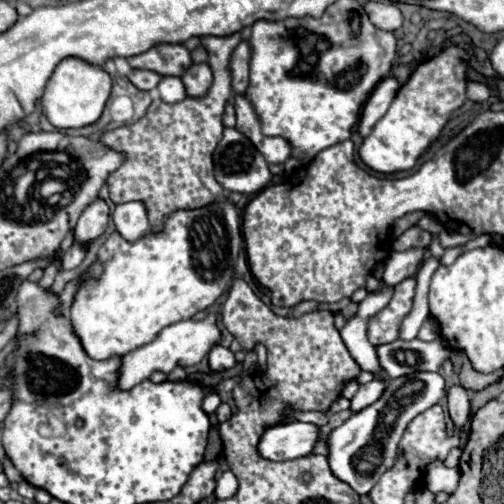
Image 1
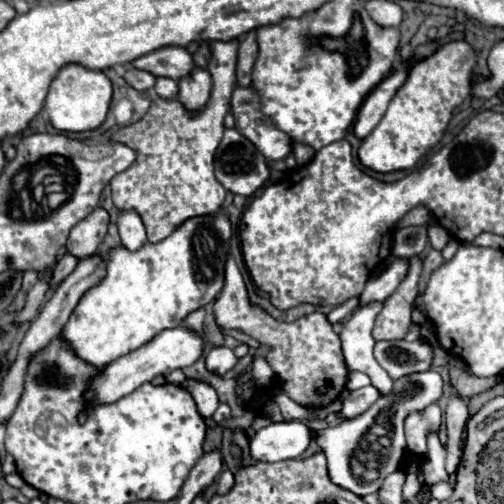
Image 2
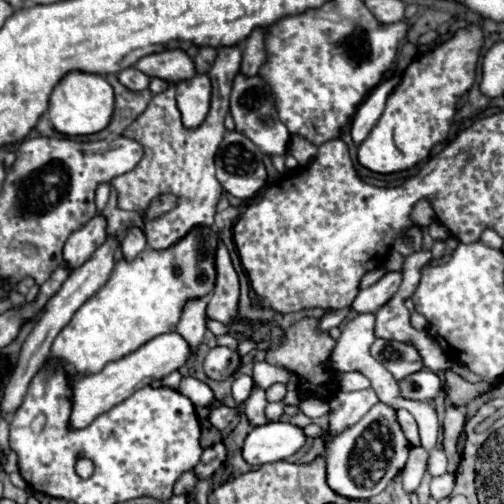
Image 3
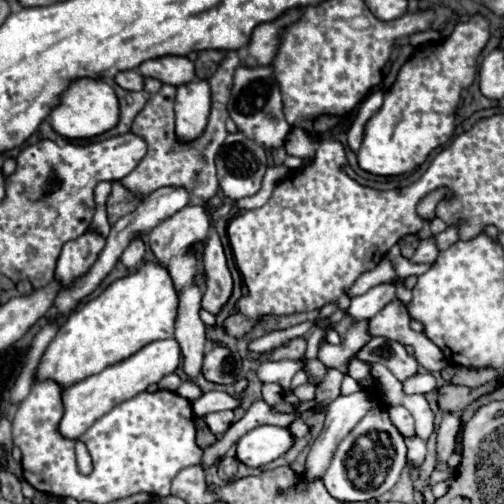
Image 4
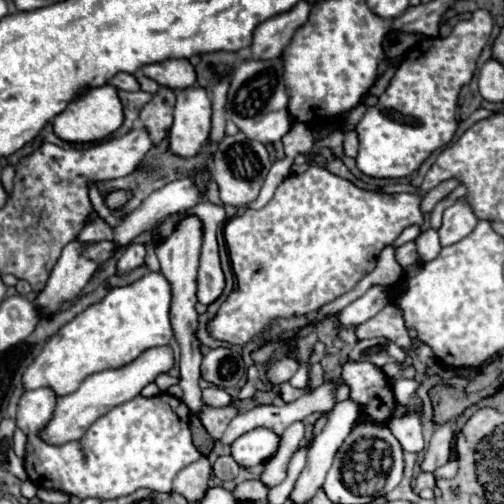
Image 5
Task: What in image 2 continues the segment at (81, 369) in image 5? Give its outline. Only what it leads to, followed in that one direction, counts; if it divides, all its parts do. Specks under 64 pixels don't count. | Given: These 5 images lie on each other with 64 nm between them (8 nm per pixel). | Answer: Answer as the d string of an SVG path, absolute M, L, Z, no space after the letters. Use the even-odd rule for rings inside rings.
M222 212L214 216L202 216L186 220L168 240L160 244L146 242L140 250L128 252L126 248L110 250L108 258L108 276L92 290L88 290L80 304L74 308L68 324L62 330L62 340L68 348L86 364L102 368L112 360L144 346L158 332L166 328L176 328L182 324L188 312L210 304L224 284L224 260L228 256L228 240L232 236L232 228L228 218Z

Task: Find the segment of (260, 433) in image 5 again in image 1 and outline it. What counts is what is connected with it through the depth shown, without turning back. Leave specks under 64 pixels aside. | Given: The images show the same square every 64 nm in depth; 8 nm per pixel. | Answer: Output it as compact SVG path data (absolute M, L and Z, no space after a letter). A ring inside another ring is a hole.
M286 420L282 424L264 430L258 442L258 452L262 458L272 462L294 460L310 454L316 440L318 440L318 426L298 420Z

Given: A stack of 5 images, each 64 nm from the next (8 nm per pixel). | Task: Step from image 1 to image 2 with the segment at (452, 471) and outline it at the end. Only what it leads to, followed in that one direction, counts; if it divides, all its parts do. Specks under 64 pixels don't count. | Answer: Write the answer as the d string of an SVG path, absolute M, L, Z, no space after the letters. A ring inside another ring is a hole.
M428 432L426 436L428 440L428 452L424 456L424 482L430 486L438 480L450 480L454 482L454 474L448 474L446 468L444 468L444 462L446 462L446 450L444 446L440 444L436 432Z

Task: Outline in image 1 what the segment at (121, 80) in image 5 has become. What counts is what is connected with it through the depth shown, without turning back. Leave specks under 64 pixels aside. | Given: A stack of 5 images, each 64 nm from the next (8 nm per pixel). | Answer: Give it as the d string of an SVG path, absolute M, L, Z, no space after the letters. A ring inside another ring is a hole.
M132 70L130 74L128 74L128 80L136 86L136 88L140 88L140 90L152 90L152 88L156 88L158 86L158 82L160 82L160 74L156 74L156 72L150 72L150 70Z

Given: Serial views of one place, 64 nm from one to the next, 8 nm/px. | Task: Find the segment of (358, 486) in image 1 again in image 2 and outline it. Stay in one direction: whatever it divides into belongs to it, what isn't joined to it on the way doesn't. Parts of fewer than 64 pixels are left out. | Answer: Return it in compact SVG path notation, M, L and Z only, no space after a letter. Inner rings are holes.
M434 370L408 374L394 382L392 396L380 396L372 408L352 420L326 430L314 430L312 436L316 444L324 450L328 458L330 480L338 486L354 492L356 496L366 496L378 492L384 478L400 470L406 458L406 438L404 438L404 416L408 412L418 412L438 402L442 394L442 378ZM370 476L370 478L368 478ZM374 476L374 478L372 478ZM346 478L346 482L344 482Z

